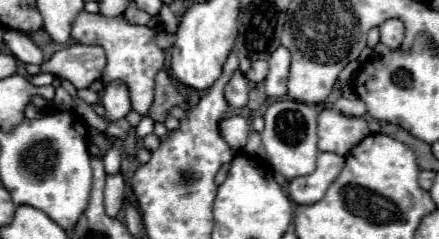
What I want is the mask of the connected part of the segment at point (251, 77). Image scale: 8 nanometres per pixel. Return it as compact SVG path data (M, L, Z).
M255 60L253 66L251 66L251 70L245 74L245 78L249 82L255 82L257 84L257 82L263 82L265 80L267 72L269 72L269 64L265 60Z

